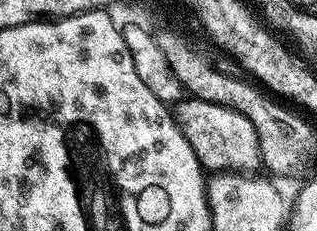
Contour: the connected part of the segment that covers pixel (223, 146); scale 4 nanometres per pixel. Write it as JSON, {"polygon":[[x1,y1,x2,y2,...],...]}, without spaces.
{"polygon":[[185,96,176,103,175,117,187,144,191,144,191,152,195,152,206,171,256,171,256,166,261,162,261,149,255,136,255,128,251,128,251,120,247,120,247,116,239,116,239,112,231,108,223,108,207,100]]}

